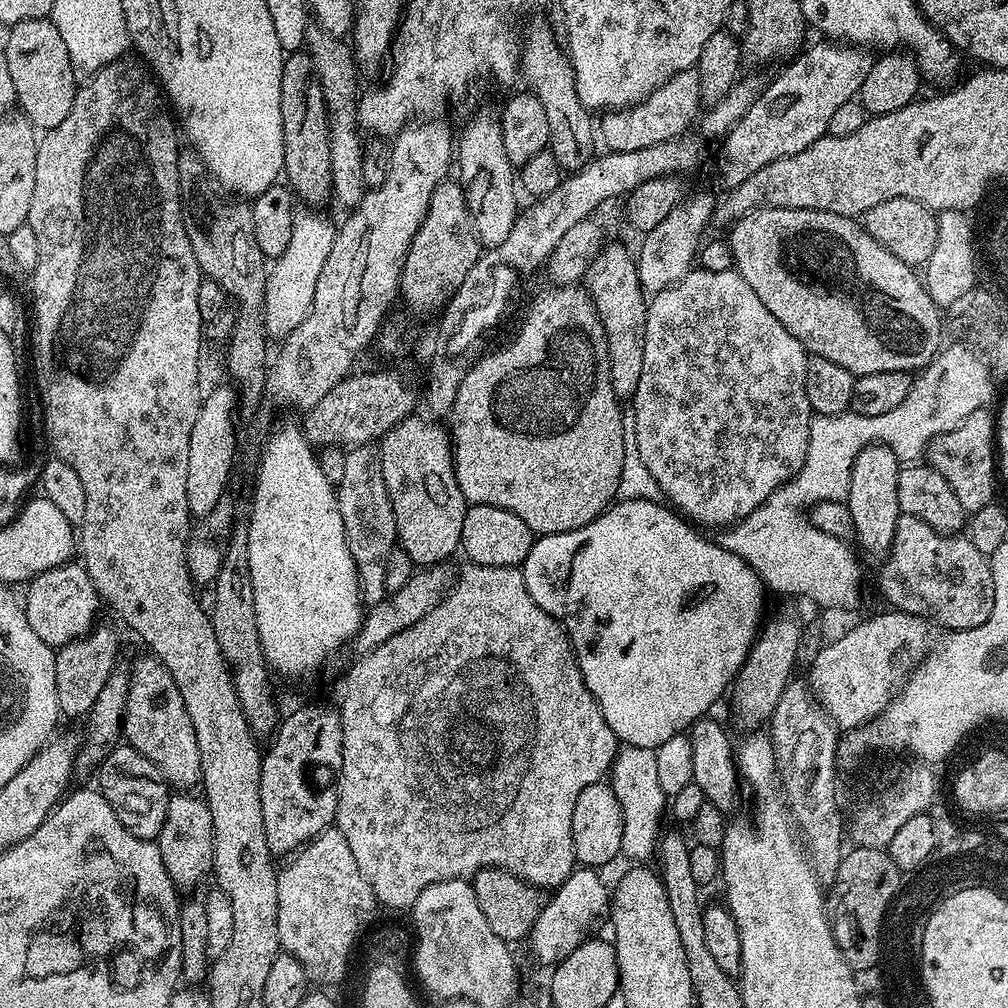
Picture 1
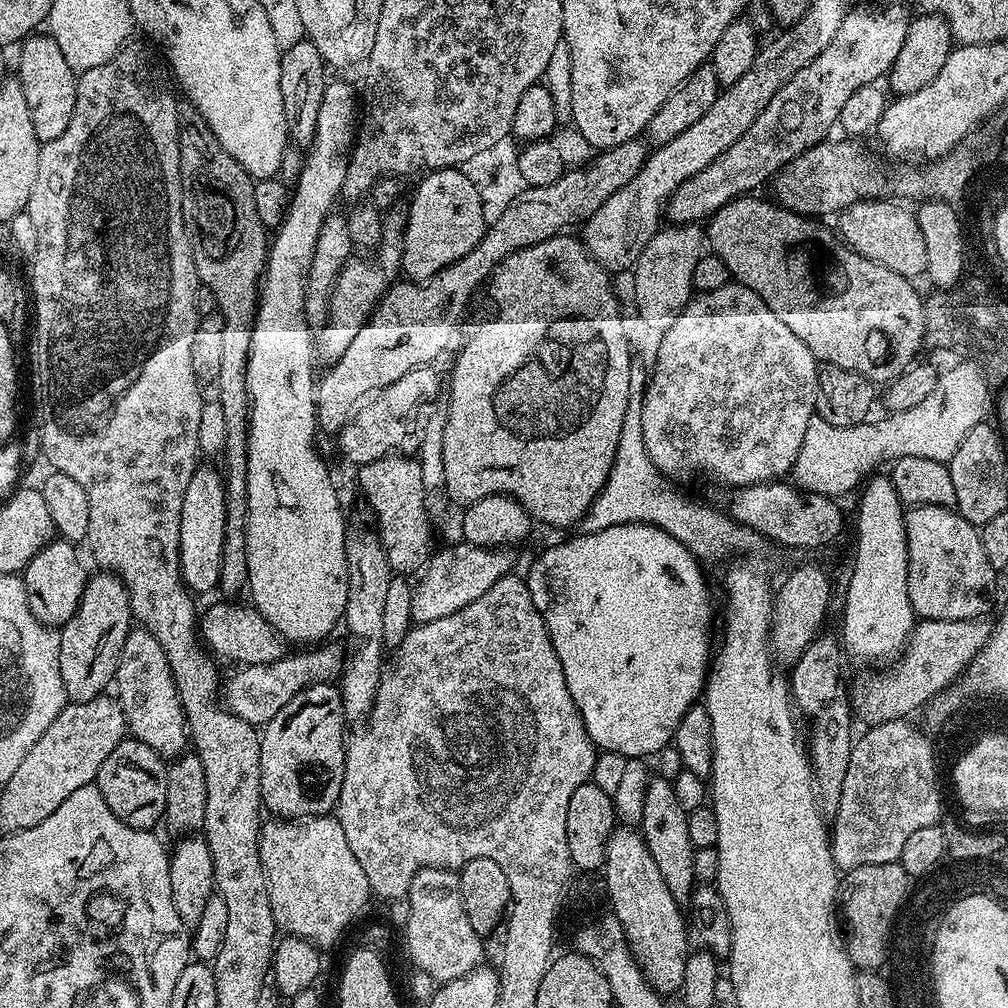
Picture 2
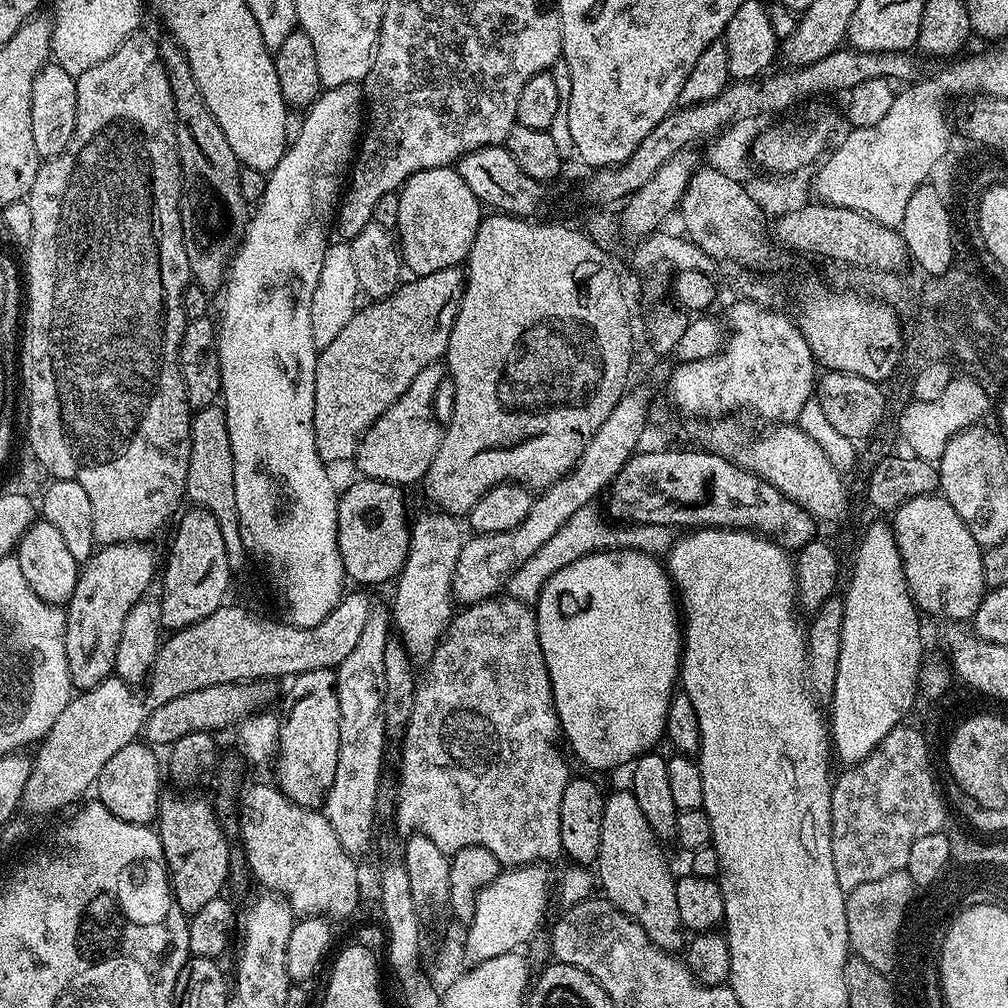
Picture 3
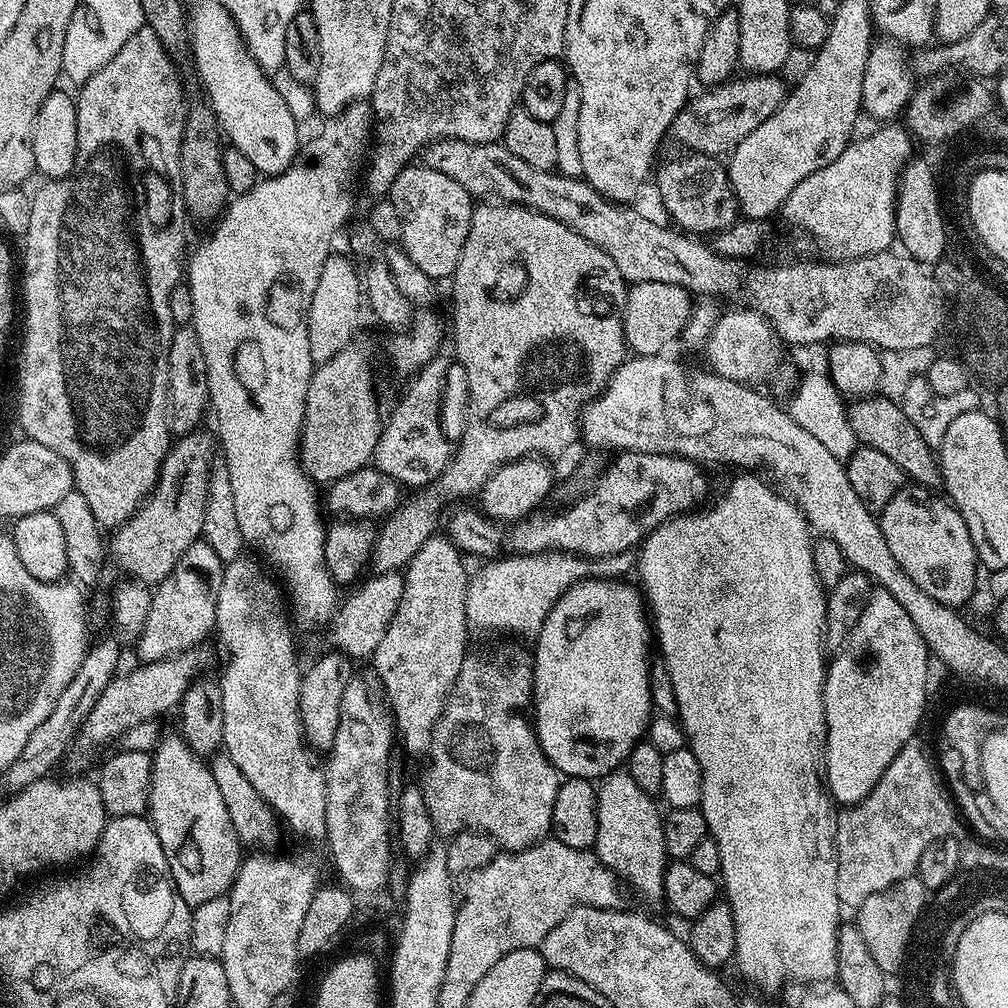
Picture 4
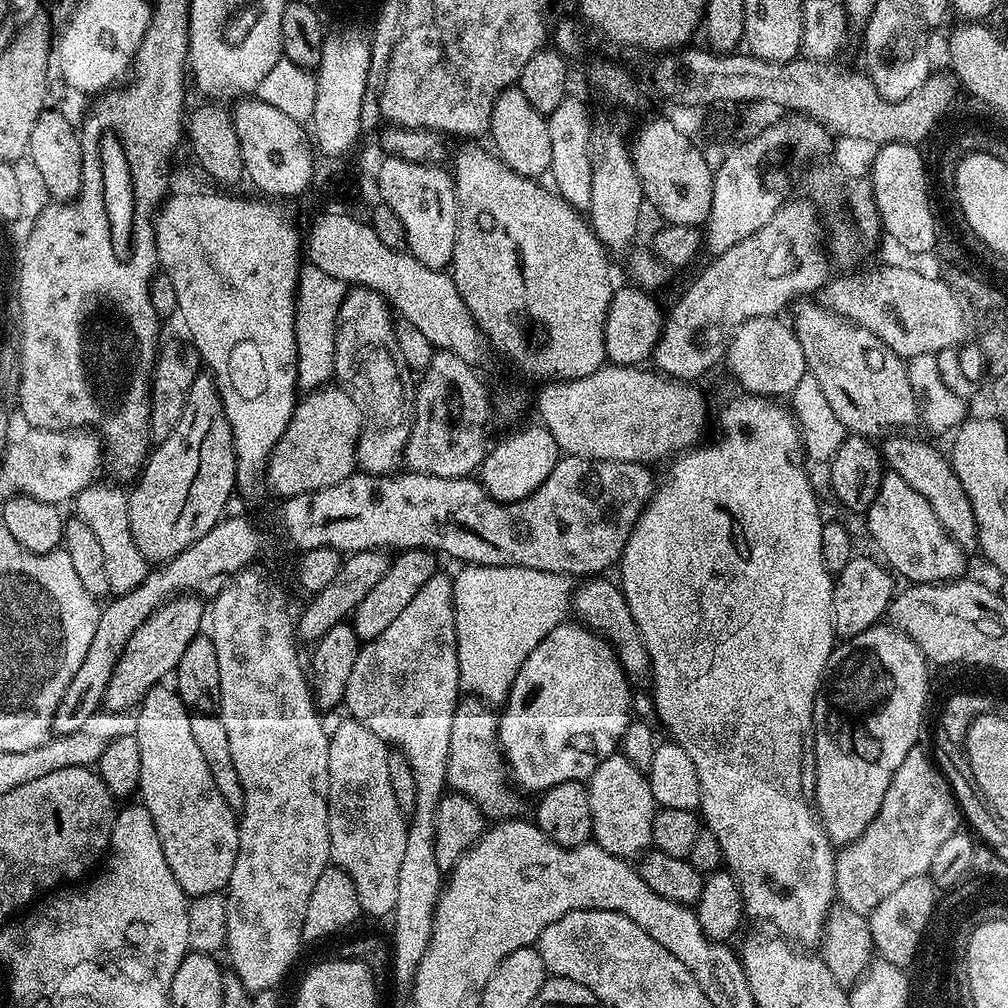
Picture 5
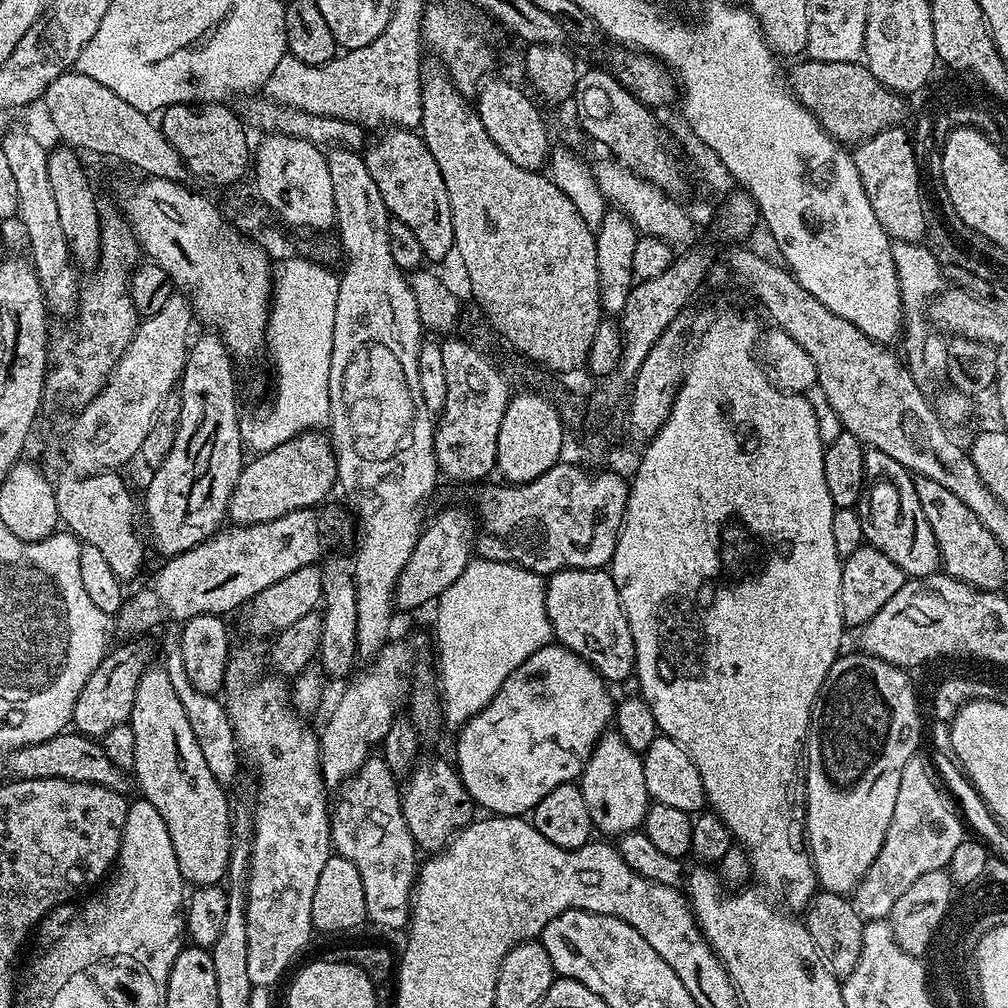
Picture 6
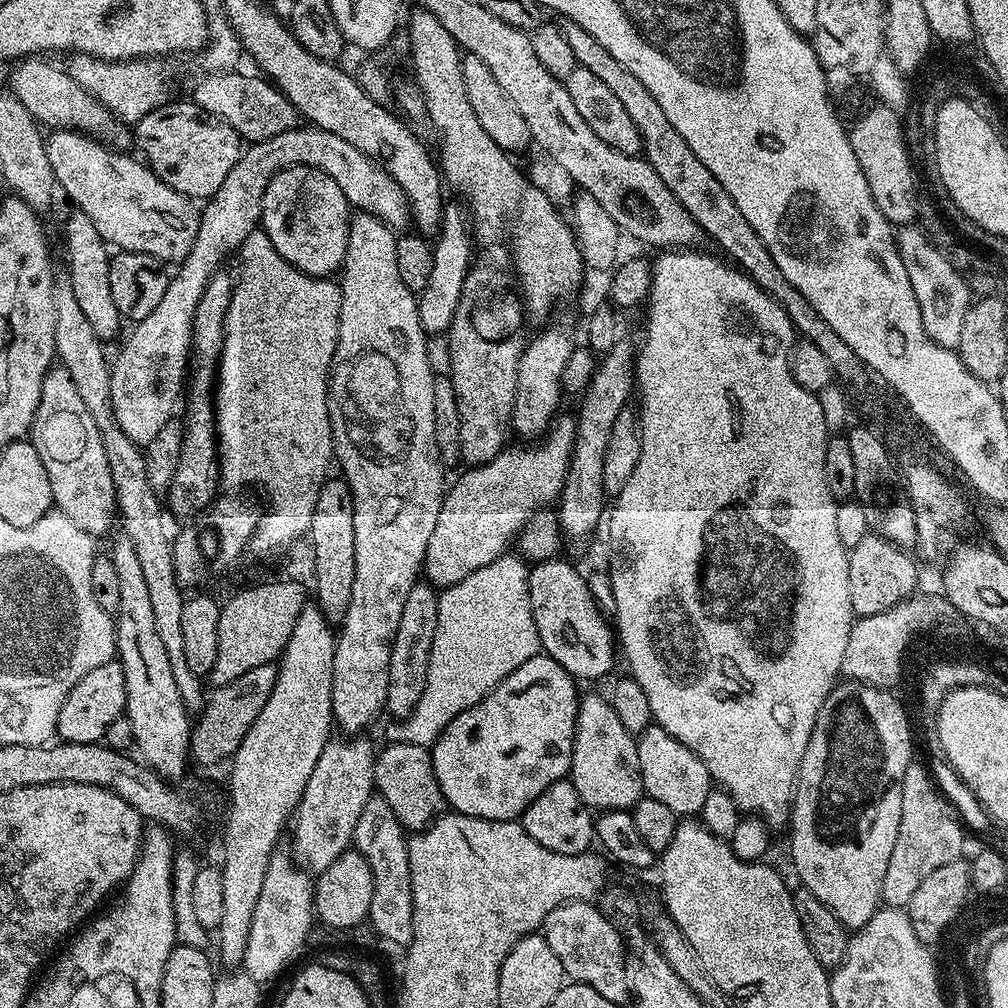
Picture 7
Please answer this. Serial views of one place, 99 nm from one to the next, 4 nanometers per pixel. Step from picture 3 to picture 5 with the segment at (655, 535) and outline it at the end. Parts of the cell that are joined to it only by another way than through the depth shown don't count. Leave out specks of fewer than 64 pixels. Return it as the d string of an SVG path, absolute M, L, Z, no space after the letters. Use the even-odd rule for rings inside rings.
M469 564L459 570L452 588L460 687L469 697L500 706L507 701L514 678L534 646L569 619L574 580L518 566Z

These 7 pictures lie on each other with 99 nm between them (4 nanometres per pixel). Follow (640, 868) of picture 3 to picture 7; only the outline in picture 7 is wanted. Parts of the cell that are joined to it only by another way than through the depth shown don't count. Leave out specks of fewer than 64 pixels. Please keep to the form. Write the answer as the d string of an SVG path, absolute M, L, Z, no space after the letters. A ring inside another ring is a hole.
M592 692L581 695L580 709L576 719L576 741L572 751L572 770L570 779L574 790L578 790L578 798L587 808L602 812L627 812L640 801L645 795L644 783L642 782L642 770L638 766L638 750L636 749L637 737L622 726L618 714L614 714L611 699L599 696Z

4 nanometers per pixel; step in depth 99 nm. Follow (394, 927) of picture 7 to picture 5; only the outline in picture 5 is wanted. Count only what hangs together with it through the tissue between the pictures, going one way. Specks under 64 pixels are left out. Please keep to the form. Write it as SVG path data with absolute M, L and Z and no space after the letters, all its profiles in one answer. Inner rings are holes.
M345 718L328 737L328 825L330 826L331 863L350 874L350 882L358 890L361 913L367 916L391 917L398 895L398 872L405 857L409 821L400 811L390 786L390 745L374 730L366 730L357 720Z

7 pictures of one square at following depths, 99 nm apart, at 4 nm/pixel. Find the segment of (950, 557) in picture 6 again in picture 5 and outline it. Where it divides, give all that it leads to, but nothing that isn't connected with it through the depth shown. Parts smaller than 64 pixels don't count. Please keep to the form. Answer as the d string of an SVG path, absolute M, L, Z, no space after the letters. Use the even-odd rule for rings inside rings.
M896 434L883 441L882 459L885 465L913 490L918 490L926 502L930 502L930 510L934 510L938 522L942 522L956 544L965 550L975 549L978 541L974 506L970 506L970 498L966 498L966 490L962 490L962 482L958 482L958 474L954 474L949 457L945 453L943 456L934 445L908 435L912 434Z

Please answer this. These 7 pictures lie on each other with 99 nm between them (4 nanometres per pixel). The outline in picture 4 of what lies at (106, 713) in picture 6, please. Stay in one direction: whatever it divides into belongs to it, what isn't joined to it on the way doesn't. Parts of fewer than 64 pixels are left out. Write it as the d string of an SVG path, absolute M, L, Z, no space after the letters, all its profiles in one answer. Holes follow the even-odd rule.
M201 538L195 540L178 558L168 577L161 584L155 585L142 634L134 642L134 648L143 663L158 662L177 656L180 652L191 651L203 645L208 635L213 635L224 566L218 554Z

